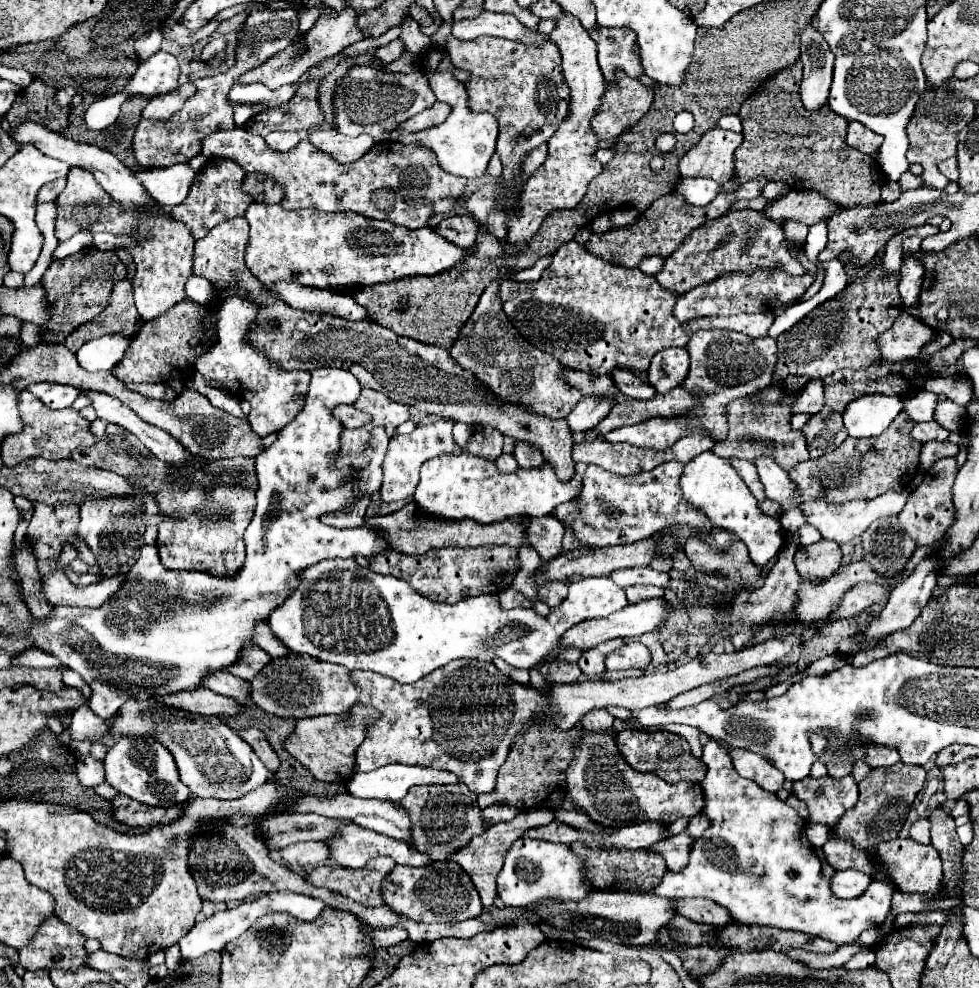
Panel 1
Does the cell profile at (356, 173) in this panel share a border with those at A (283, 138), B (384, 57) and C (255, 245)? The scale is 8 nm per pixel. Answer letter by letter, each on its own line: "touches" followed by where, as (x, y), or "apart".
A: touches (279, 150)
B: apart
C: touches (356, 213)

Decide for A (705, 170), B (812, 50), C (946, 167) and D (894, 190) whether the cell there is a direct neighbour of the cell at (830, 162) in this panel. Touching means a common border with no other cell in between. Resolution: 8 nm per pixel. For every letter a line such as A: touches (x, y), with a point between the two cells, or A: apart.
A: touches (733, 155)
B: touches (799, 92)
C: apart
D: touches (880, 190)

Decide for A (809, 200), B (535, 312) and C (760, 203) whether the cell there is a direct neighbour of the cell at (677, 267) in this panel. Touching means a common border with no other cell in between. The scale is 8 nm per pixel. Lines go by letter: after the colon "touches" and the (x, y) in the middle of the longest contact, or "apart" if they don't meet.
A: touches (771, 219)
B: touches (665, 288)
C: touches (747, 208)

